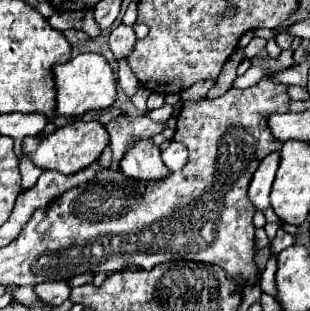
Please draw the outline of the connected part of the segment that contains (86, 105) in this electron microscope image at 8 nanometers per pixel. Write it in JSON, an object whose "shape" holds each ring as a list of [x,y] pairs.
{"shape":[[[78,54],[54,70],[58,116],[78,116],[88,110],[108,108],[116,100],[116,80],[110,64],[100,54]]]}

